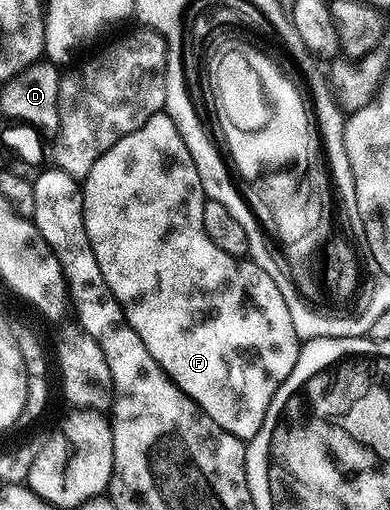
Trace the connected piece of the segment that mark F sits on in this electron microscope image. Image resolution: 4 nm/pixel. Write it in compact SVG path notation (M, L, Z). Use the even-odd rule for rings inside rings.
M159 111L139 130L131 130L111 150L104 152L91 166L91 170L83 178L83 226L87 226L87 238L91 238L91 250L95 250L95 259L99 262L99 270L103 270L103 278L107 278L107 286L111 286L111 294L119 302L125 320L143 338L143 346L159 362L161 369L183 390L196 404L202 408L223 430L235 434L248 442L259 434L259 426L263 426L263 418L267 414L267 406L271 406L271 398L275 398L275 390L283 386L287 374L295 370L295 362L301 353L302 341L295 334L295 326L291 326L291 310L287 310L287 302L283 302L283 294L279 294L279 286L267 275L254 260L232 256L227 250L219 250L215 242L207 234L203 226L203 206L207 199L203 186L199 182L199 170L195 170L195 162L191 162L191 150L187 150L187 142L183 142L183 134L175 130L175 122Z

